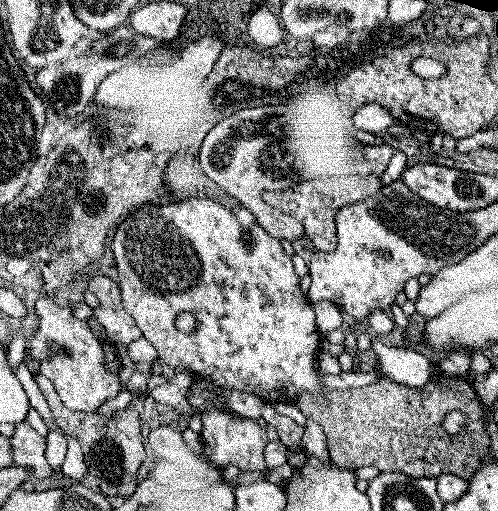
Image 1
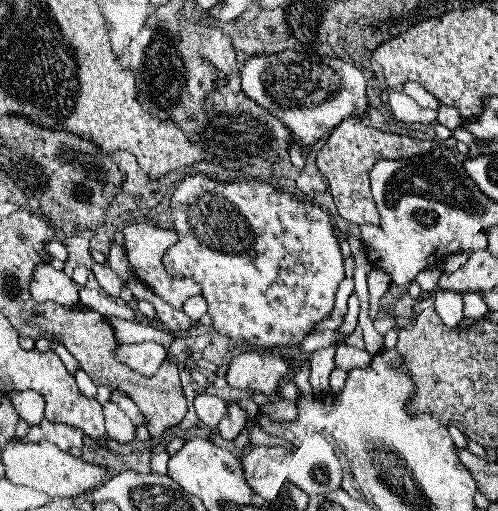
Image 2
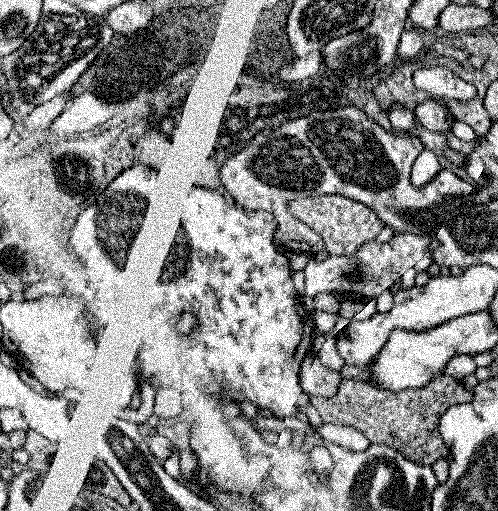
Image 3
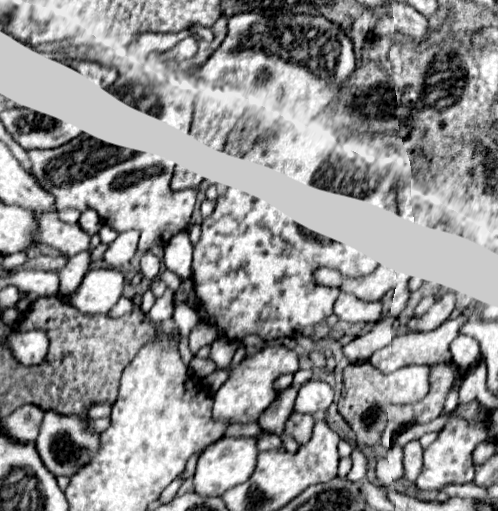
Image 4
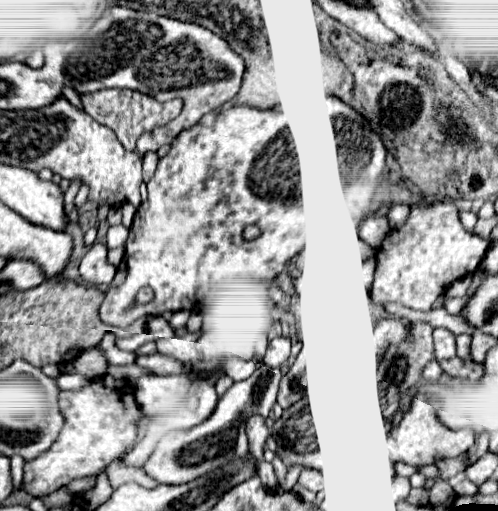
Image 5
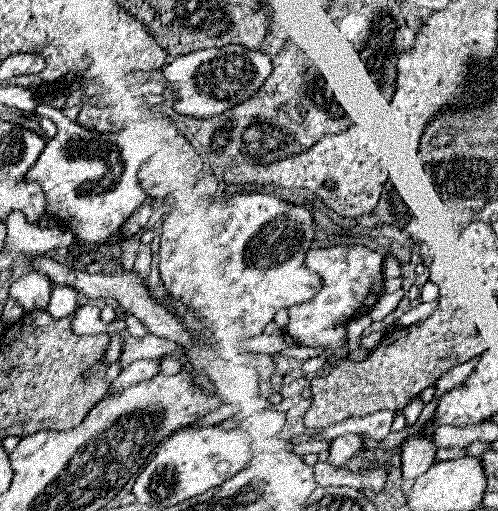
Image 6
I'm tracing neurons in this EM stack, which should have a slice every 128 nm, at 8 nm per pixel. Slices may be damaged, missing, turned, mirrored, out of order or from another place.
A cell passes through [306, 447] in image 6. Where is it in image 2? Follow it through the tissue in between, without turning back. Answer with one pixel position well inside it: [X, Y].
[122, 401]

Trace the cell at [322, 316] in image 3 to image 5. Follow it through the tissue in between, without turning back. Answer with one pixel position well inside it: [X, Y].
[114, 217]

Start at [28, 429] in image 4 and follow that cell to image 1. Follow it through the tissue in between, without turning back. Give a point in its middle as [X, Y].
[452, 488]

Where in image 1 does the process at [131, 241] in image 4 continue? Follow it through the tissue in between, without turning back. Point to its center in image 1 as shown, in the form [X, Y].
[381, 323]

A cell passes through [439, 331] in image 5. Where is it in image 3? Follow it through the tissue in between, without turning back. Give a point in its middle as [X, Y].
[12, 420]

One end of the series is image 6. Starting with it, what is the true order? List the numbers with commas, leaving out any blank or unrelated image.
6, 2, 4, 1, 5, 3

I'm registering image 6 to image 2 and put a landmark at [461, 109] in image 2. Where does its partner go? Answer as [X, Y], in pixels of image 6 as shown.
[49, 75]

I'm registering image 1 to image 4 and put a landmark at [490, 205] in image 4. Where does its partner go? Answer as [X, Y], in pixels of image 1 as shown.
[51, 249]

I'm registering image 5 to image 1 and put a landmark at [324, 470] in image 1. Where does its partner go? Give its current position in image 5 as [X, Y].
[91, 371]

